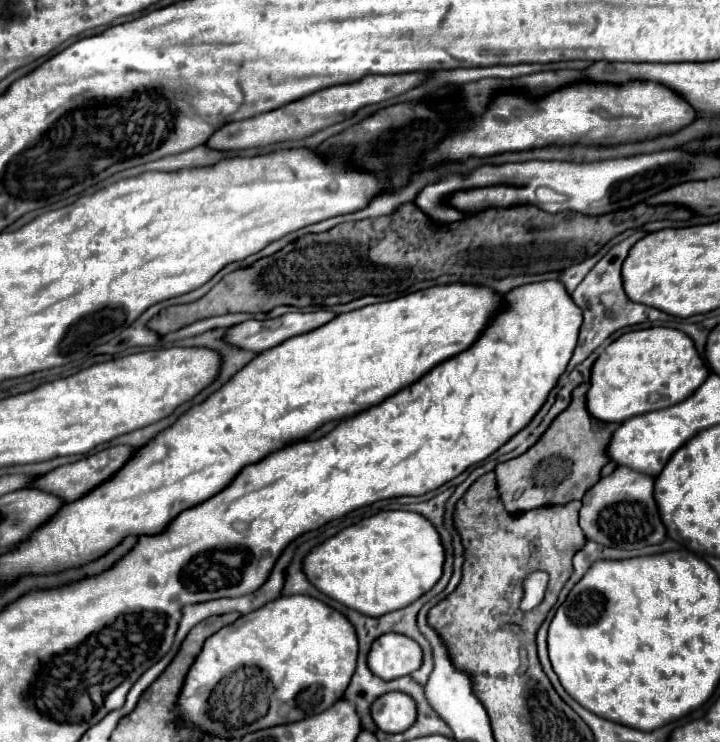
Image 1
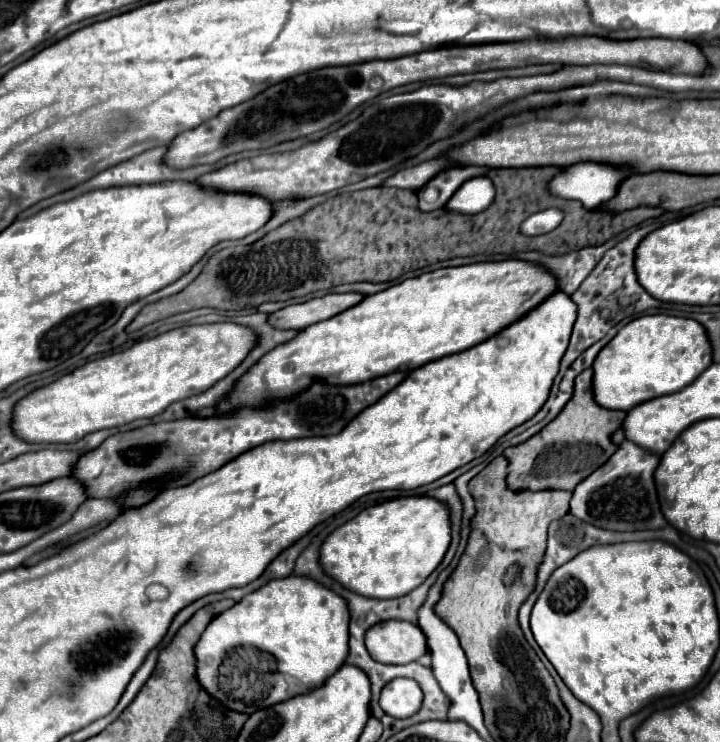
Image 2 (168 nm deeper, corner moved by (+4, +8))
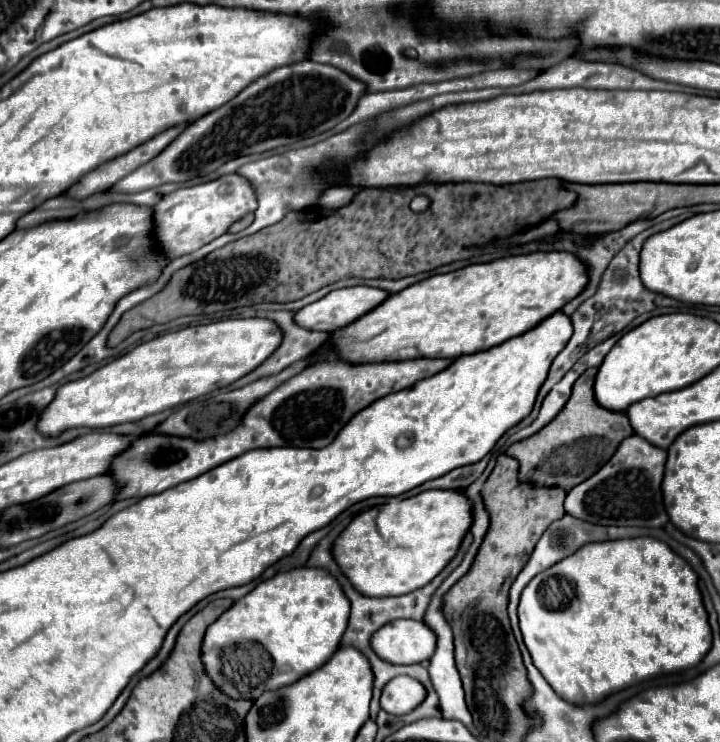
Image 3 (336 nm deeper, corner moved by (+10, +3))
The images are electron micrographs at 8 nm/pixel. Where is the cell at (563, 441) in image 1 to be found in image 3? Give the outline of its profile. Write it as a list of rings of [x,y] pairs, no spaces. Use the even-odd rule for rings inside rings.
[[[587,369],[573,385],[573,397],[565,409],[545,429],[533,437],[513,443],[507,455],[519,461],[519,479],[533,487],[561,487],[571,491],[581,481],[599,471],[617,451],[619,443],[633,433],[625,413],[613,413],[601,409],[593,397],[593,381],[597,369]],[[577,461],[577,463],[575,463]]]

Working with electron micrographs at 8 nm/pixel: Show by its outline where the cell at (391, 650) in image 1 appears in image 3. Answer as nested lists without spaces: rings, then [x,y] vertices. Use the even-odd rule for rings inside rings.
[[[397,619],[373,633],[373,651],[393,665],[427,661],[435,653],[435,633],[421,621]]]

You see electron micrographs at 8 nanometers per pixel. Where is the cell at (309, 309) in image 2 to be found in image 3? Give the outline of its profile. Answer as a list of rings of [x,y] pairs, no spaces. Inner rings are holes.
[[[363,285],[337,289],[323,299],[299,309],[293,321],[299,327],[329,333],[353,323],[355,319],[377,307],[381,301],[385,301],[387,295],[387,291]]]

